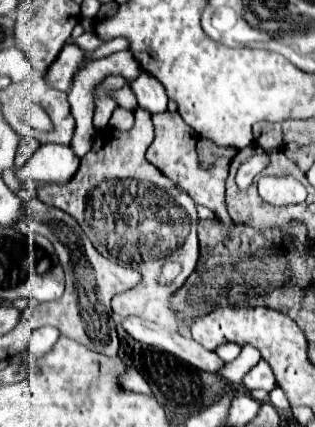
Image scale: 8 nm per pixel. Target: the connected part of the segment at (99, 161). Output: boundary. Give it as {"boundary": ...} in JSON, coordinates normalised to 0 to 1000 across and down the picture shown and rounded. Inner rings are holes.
{"boundary":[[[429,255],[429,288],[410,307],[349,302],[295,323],[289,354],[263,363],[257,396],[206,438],[137,438],[105,443],[111,461],[143,480],[213,494],[263,536],[276,555],[295,555],[302,578],[384,611],[435,616],[448,658],[416,677],[352,700],[359,733],[378,742],[435,738],[486,756],[495,770],[562,770],[562,742],[537,728],[537,691],[556,686],[594,644],[619,635],[632,607],[625,574],[625,480],[606,461],[556,438],[498,391],[460,372],[460,340],[486,330],[483,267],[463,255]],[[524,611],[568,611],[575,639],[556,663],[511,667],[505,639]]]}

